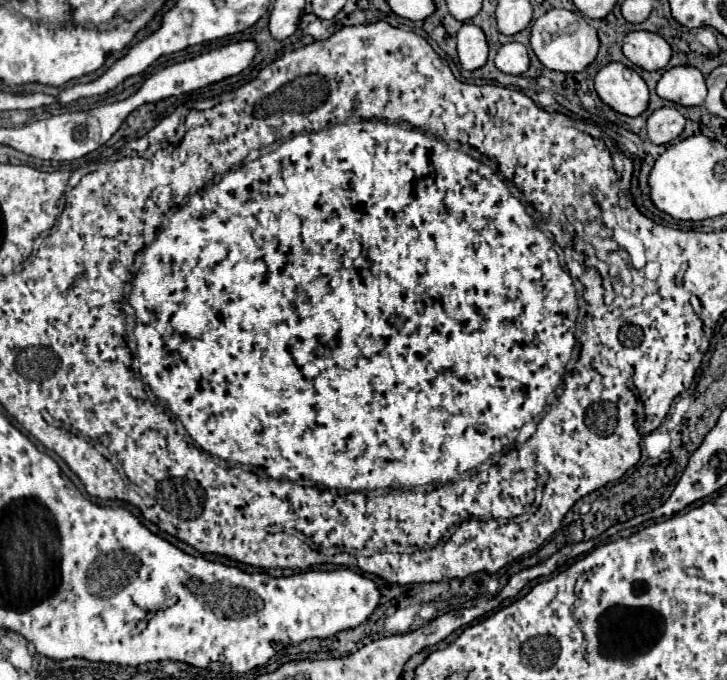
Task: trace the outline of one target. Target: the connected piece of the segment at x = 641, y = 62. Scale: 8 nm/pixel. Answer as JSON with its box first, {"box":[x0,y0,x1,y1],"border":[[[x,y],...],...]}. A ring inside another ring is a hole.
{"box":[624,32,670,70],"border":[[[630,32],[624,38],[624,56],[642,70],[660,70],[670,60],[670,44],[654,32]]]}

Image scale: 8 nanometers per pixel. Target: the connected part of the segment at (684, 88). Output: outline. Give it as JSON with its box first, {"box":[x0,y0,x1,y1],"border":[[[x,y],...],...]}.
{"box":[658,66,706,106],"border":[[[674,66],[658,82],[658,96],[680,106],[700,106],[706,98],[706,82],[698,68]]]}

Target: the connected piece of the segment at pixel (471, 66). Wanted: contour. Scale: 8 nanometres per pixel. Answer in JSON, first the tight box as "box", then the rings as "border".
{"box":[458,24,488,70],"border":[[[462,24],[458,30],[458,58],[464,70],[476,70],[484,66],[488,58],[488,42],[484,32],[474,24]]]}

